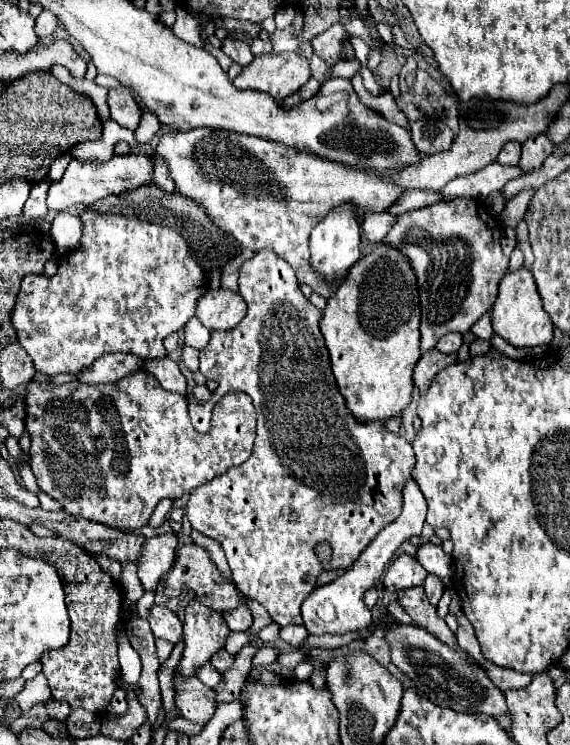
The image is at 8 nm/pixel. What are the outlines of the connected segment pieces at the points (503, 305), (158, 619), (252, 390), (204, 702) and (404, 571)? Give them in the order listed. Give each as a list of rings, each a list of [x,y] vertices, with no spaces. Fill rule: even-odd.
[[[525,268],[517,272],[507,272],[501,278],[497,300],[491,306],[491,320],[493,320],[493,332],[515,348],[547,346],[553,340],[553,324],[541,306],[541,296],[537,292],[535,280],[531,272]]]
[[[153,604],[153,608],[149,610],[147,620],[149,620],[149,626],[151,626],[155,636],[165,638],[173,644],[183,638],[181,620],[165,604]]]
[[[261,250],[255,254],[255,258],[247,260],[241,266],[241,276],[239,276],[239,294],[243,296],[243,300],[247,302],[247,316],[233,328],[227,332],[213,332],[209,344],[201,350],[201,374],[207,380],[215,380],[219,384],[219,388],[213,392],[211,400],[207,402],[197,402],[197,400],[189,400],[189,414],[191,414],[191,424],[195,426],[195,430],[199,432],[209,432],[211,430],[211,412],[213,406],[231,390],[241,390],[247,396],[251,396],[253,406],[257,410],[257,438],[255,438],[255,446],[253,446],[253,454],[249,456],[247,462],[229,468],[225,474],[221,474],[219,478],[213,478],[211,482],[191,490],[189,494],[189,502],[187,502],[187,518],[191,522],[191,526],[213,538],[215,542],[219,542],[223,546],[223,552],[227,556],[227,562],[231,566],[233,572],[233,580],[235,586],[239,588],[239,592],[243,592],[245,596],[251,596],[255,600],[259,600],[273,622],[277,622],[279,626],[289,626],[289,624],[303,624],[301,622],[301,604],[303,600],[315,590],[315,582],[317,576],[323,570],[337,570],[337,568],[349,568],[353,566],[353,562],[359,558],[359,554],[369,546],[369,542],[387,526],[391,524],[399,514],[401,514],[401,506],[403,506],[403,484],[411,478],[411,468],[415,464],[415,454],[413,448],[409,444],[409,440],[401,434],[393,434],[385,428],[385,422],[359,422],[351,412],[347,412],[347,404],[343,402],[343,396],[339,394],[339,388],[335,386],[335,376],[331,374],[331,360],[329,360],[329,352],[325,350],[325,340],[323,334],[319,330],[319,320],[321,320],[321,310],[315,308],[299,290],[297,278],[293,268],[279,258],[277,254],[271,254],[271,250]],[[317,542],[327,542],[333,550],[333,556],[329,562],[321,562],[315,556],[315,546]]]
[[[179,674],[173,676],[173,690],[175,690],[175,704],[183,718],[191,722],[209,722],[211,714],[215,712],[215,690],[199,682],[197,678],[181,678]]]
[[[401,554],[387,568],[385,578],[383,578],[383,588],[385,590],[403,590],[403,588],[419,586],[419,584],[423,584],[425,576],[427,576],[427,570],[423,570],[423,566],[419,566],[417,558]]]

